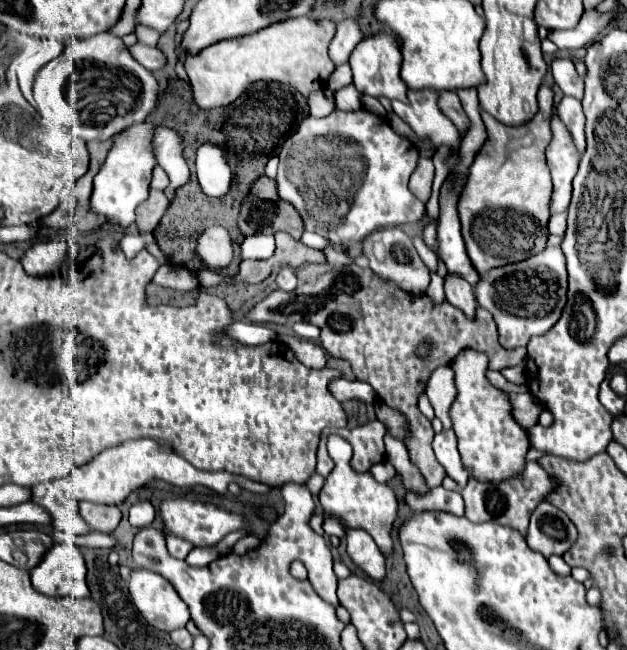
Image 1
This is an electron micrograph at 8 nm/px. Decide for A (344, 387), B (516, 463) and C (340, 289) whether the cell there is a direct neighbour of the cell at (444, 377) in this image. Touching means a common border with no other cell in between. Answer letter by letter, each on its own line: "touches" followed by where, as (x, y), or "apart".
A: apart
B: touches (455, 397)
C: touches (432, 372)

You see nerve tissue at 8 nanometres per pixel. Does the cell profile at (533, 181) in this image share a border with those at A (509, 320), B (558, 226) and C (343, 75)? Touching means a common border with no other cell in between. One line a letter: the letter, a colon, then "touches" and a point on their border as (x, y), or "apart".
A: touches (516, 262)
B: touches (547, 224)
C: apart

